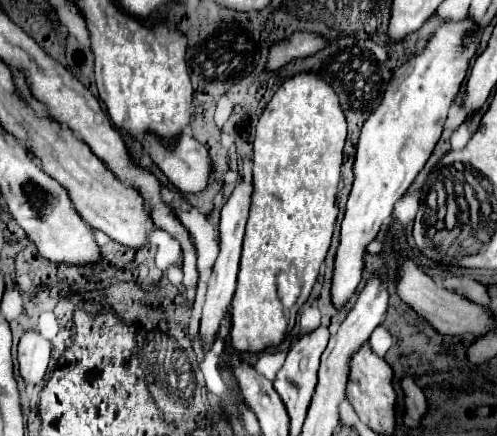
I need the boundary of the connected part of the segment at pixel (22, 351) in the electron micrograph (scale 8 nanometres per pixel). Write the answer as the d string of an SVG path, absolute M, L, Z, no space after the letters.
M28 331L18 343L18 371L24 383L40 383L44 379L48 359L50 359L50 343L42 339L36 331Z

